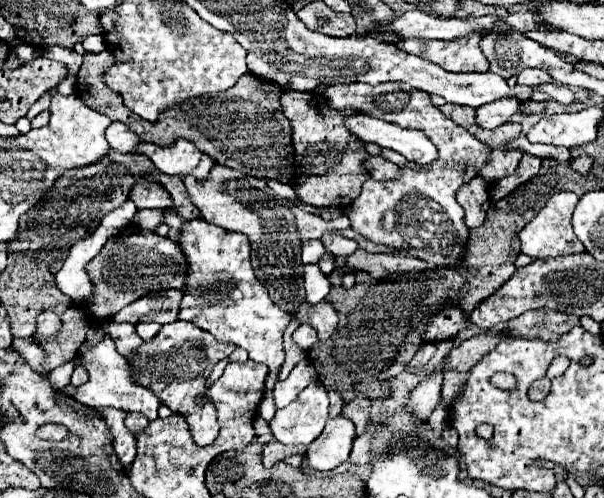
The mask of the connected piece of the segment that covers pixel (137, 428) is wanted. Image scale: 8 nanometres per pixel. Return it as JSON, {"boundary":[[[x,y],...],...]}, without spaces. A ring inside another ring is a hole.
{"boundary":[[[129,412],[127,418],[125,418],[125,426],[131,430],[133,436],[135,436],[137,432],[143,432],[147,424],[149,424],[149,420],[147,420],[143,414],[133,414],[133,412]]]}

